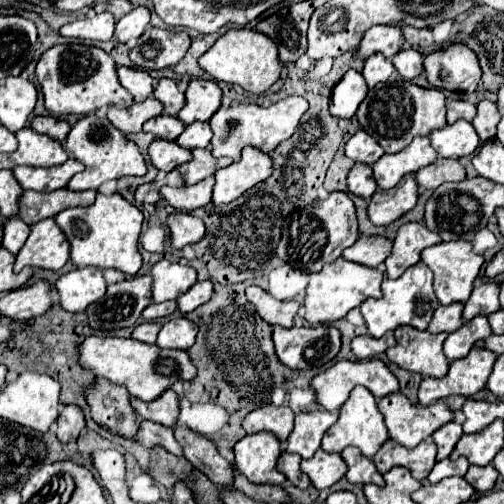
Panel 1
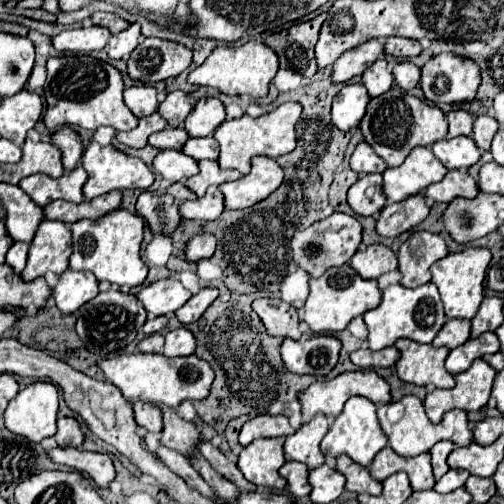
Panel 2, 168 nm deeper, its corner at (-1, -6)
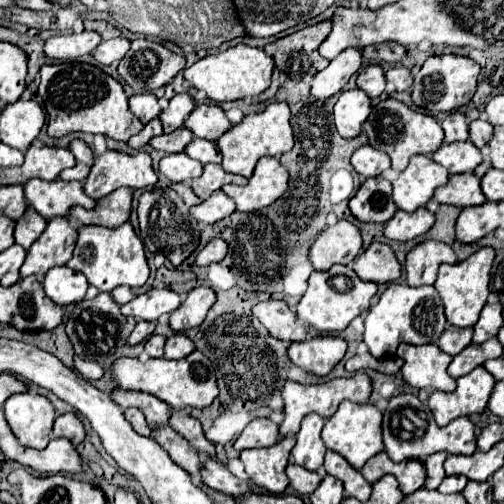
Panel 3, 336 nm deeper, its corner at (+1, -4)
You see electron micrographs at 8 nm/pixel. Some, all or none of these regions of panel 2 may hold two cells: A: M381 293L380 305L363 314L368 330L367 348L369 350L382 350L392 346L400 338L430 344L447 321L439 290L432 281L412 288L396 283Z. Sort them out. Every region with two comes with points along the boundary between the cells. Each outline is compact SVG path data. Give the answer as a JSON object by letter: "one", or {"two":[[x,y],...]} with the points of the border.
{"A":"one"}

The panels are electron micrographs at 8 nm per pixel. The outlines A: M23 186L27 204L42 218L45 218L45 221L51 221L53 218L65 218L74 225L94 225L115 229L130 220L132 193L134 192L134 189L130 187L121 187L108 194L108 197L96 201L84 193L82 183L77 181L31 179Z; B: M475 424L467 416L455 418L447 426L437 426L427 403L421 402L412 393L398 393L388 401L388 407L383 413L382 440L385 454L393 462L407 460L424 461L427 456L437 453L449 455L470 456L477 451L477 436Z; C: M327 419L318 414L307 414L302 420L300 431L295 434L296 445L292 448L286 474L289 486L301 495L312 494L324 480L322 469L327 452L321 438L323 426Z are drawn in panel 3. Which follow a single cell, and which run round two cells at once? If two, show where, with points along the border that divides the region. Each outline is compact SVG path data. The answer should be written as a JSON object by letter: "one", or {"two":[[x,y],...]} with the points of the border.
{"A":{"two":[[97,201],[91,209],[79,205],[74,206],[70,210],[69,218]]},"B":"one","C":{"two":[[291,461],[305,469],[314,471],[321,469]]}}

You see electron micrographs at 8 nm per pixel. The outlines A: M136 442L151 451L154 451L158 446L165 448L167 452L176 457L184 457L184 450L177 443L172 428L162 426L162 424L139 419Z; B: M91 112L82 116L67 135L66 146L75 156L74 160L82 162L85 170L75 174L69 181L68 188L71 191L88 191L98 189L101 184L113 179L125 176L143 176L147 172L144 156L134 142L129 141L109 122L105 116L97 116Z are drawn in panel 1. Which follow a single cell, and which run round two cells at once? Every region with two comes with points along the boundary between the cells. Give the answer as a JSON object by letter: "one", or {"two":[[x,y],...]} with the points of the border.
{"A":"one","B":"one"}

